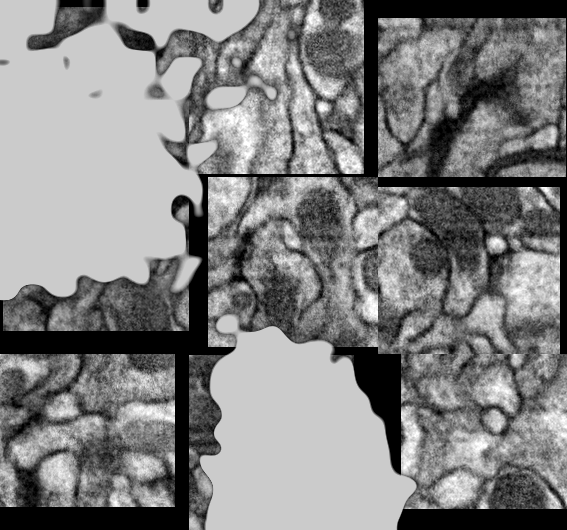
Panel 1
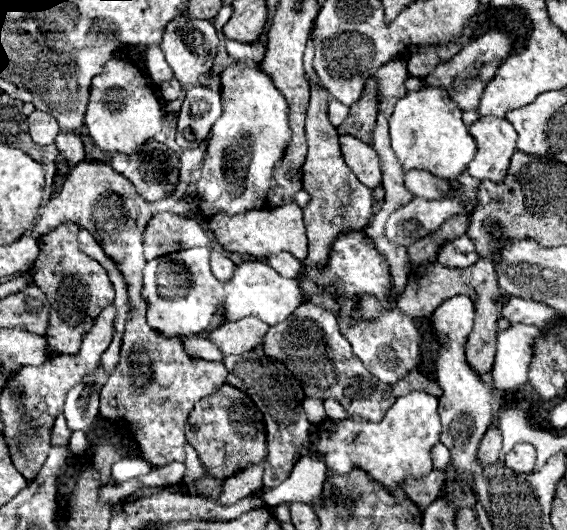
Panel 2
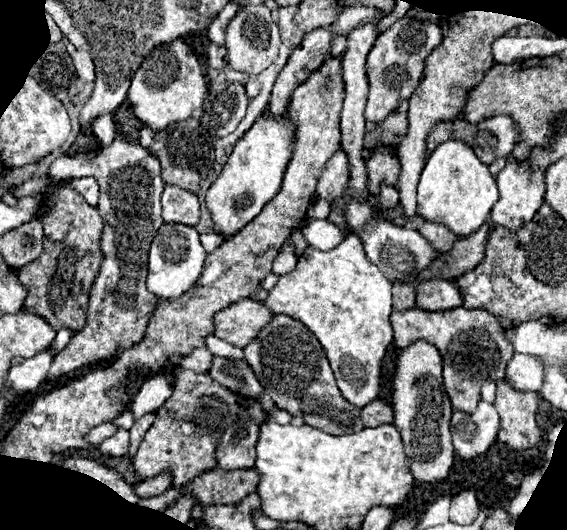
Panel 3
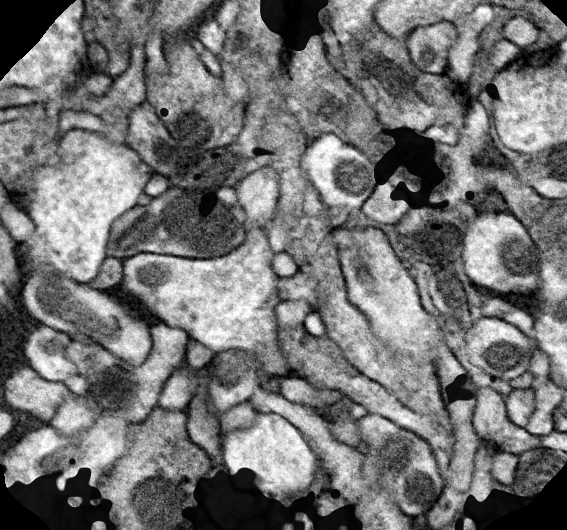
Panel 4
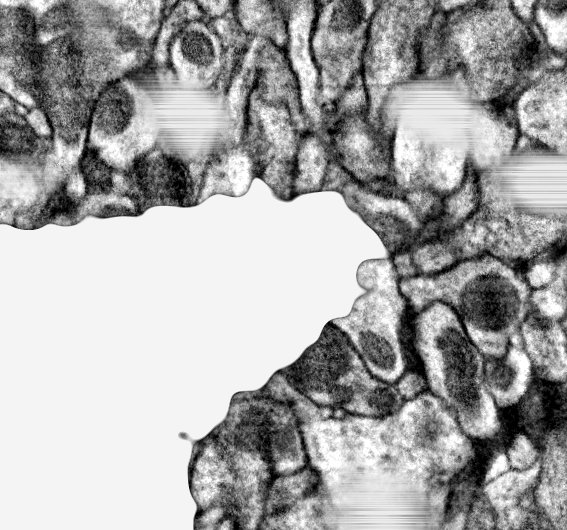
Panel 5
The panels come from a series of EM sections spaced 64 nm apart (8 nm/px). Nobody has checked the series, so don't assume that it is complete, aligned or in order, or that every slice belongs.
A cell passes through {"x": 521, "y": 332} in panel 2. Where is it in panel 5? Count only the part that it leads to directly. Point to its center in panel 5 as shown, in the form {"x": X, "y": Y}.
{"x": 508, "y": 379}

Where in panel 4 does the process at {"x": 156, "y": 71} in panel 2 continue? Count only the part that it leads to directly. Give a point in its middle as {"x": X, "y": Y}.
{"x": 520, "y": 318}

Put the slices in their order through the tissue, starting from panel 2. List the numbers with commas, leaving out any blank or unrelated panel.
2, 1, 4, 3, 5

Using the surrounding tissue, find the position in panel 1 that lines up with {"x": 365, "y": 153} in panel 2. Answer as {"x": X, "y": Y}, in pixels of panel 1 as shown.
{"x": 350, "y": 149}

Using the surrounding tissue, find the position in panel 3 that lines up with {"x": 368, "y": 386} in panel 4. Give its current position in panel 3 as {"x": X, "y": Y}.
{"x": 348, "y": 132}

